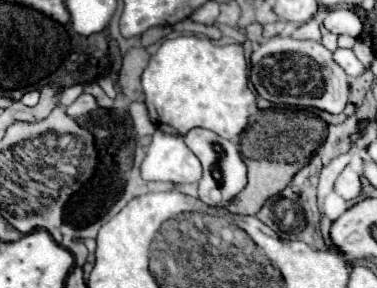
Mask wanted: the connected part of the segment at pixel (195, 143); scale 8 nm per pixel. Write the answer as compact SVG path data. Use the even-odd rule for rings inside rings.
M192 128L182 138L184 138L186 146L202 162L202 178L198 182L200 200L208 206L226 206L232 200L232 196L236 196L248 182L246 180L246 164L240 158L238 146L206 128Z

